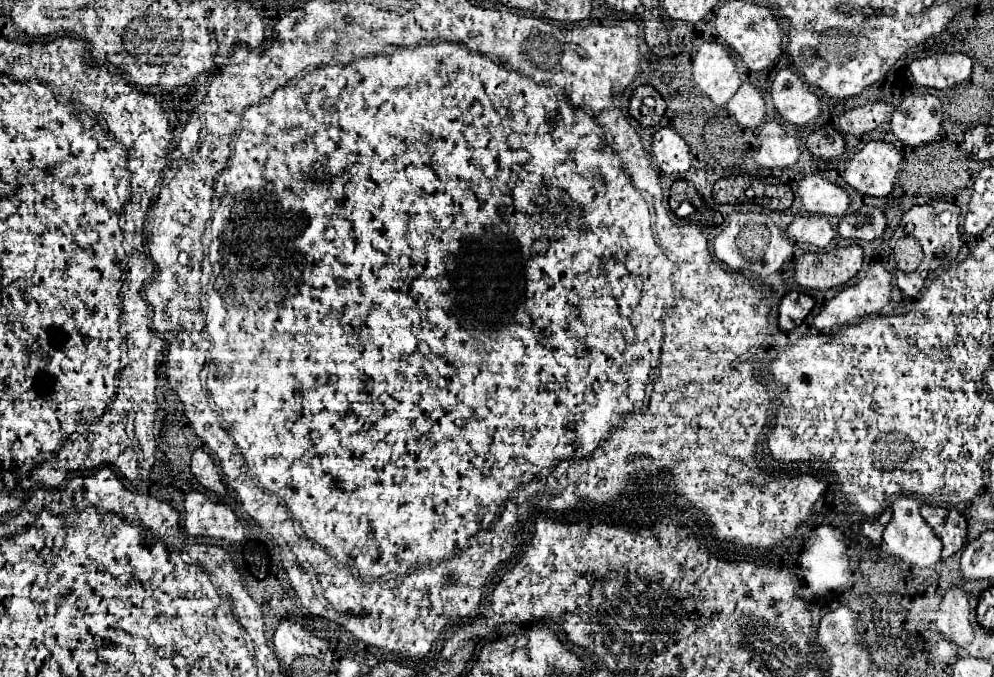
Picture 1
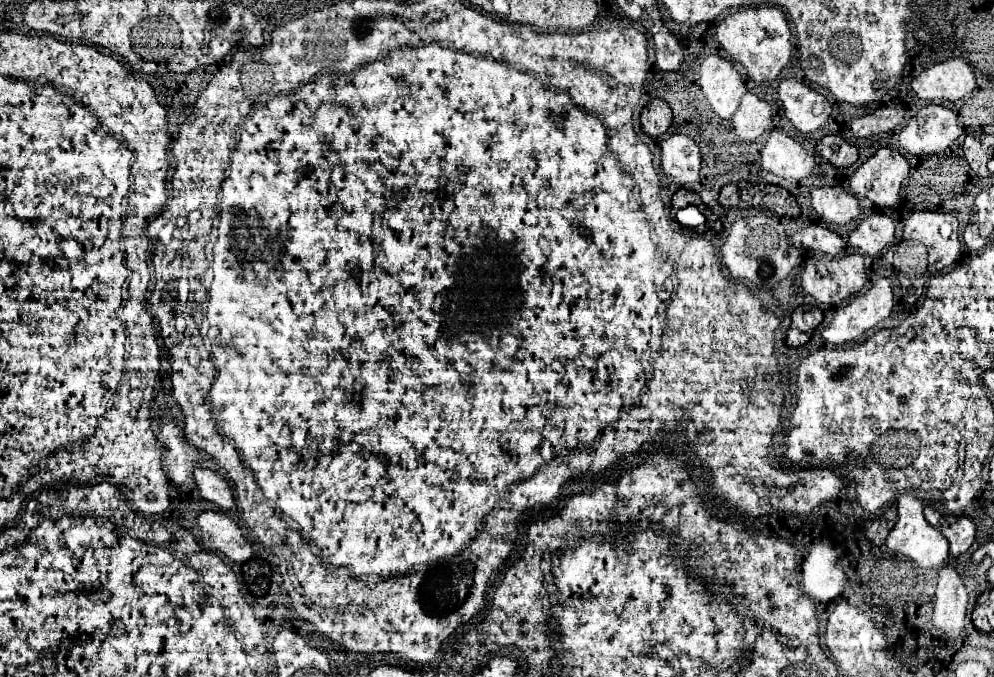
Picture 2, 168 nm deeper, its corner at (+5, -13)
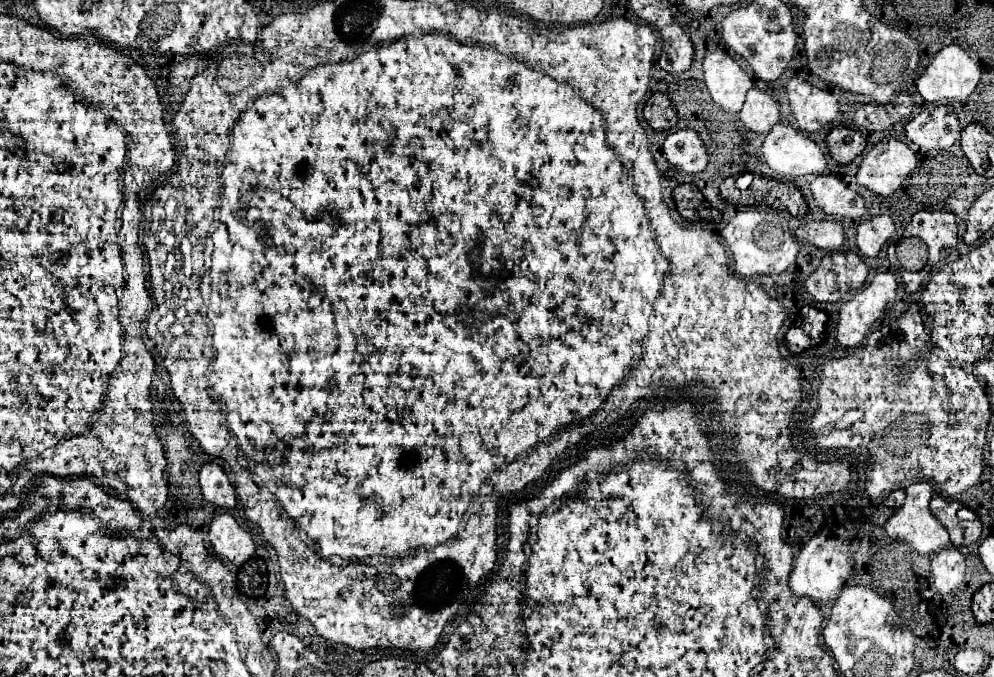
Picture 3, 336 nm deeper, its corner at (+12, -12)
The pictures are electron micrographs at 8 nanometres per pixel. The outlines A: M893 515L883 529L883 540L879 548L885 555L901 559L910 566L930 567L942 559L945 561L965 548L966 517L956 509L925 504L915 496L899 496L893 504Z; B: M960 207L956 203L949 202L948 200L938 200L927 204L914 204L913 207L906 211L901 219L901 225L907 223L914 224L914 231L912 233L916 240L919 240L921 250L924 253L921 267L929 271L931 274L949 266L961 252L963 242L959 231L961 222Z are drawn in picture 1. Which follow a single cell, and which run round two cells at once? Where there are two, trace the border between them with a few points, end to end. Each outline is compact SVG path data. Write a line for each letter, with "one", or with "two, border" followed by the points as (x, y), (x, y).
A: two, border (924, 503), (920, 506), (919, 510), (923, 519), (941, 541), (941, 555)
B: one

